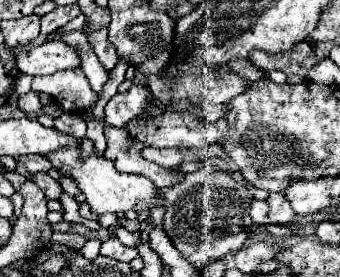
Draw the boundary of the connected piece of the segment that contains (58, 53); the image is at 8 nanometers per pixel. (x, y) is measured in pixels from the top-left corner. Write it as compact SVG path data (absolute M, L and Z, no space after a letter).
M54 40L54 42L44 42L42 46L30 50L28 54L18 56L16 66L20 72L30 74L30 76L40 76L40 74L52 74L68 68L78 68L80 56L76 48Z

